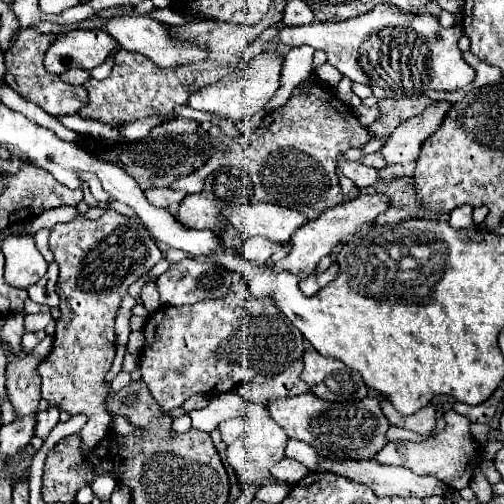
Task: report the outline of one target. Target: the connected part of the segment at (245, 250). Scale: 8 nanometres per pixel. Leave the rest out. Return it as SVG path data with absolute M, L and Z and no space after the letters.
M246 238L244 246L242 246L242 256L246 260L266 264L270 260L272 252L276 252L278 248L282 248L282 246L266 240L266 238Z

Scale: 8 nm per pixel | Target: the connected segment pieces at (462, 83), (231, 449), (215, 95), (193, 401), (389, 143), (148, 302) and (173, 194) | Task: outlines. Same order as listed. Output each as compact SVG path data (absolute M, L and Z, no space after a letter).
M380 4L346 22L312 22L278 28L278 40L282 44L322 48L328 54L328 64L336 66L352 82L370 86L378 100L400 100L404 96L420 96L428 90L454 92L466 88L476 72L464 62L458 48L462 34L462 26L442 28L432 14L408 14L388 4Z
M246 400L246 406L244 406L242 414L244 414L244 418L246 418L246 430L242 432L242 436L240 436L234 444L228 446L228 450L226 450L226 460L228 460L228 464L236 470L240 488L250 486L250 484L256 484L256 486L260 488L260 486L270 484L270 468L272 468L280 458L284 458L284 448L286 448L288 436L286 436L286 432L284 432L284 428L280 428L280 426L270 418L270 412L266 410L266 402Z
M280 52L258 54L248 62L248 66L240 74L224 76L216 84L212 84L208 88L200 88L200 92L194 92L188 100L188 106L196 108L196 110L204 110L208 114L216 114L220 118L226 118L226 120L232 120L234 124L238 124L238 122L250 118L256 110L262 110L272 100L272 96L276 94L276 90L280 86L280 70L282 70Z
M196 394L196 396L188 398L188 400L182 404L182 408L184 408L186 412L192 412L192 410L200 410L200 408L206 408L206 406L208 406L208 402L210 402L210 396L204 396L204 394Z
M438 102L438 104L430 106L428 112L420 114L420 116L414 116L412 120L406 120L402 126L398 126L380 150L386 164L414 162L420 154L422 142L430 134L436 132L436 128L440 126L448 108L450 108L448 102Z
M148 282L144 288L142 288L142 296L140 296L142 304L146 306L148 312L156 312L160 308L160 302L158 302L158 292L156 292L156 284L154 282Z
M150 188L144 194L150 204L156 204L158 208L168 208L168 210L174 210L186 196L184 190L170 190L170 188Z

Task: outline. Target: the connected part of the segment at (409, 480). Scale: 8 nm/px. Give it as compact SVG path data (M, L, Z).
M320 460L318 464L318 472L334 472L338 476L346 476L348 480L354 482L362 482L368 484L378 496L416 496L416 498L428 498L428 496L444 496L448 486L432 476L416 476L412 474L408 468L400 468L400 466L382 466L374 460L364 460L364 462L354 462L354 460L346 460L346 462L334 462L334 460Z

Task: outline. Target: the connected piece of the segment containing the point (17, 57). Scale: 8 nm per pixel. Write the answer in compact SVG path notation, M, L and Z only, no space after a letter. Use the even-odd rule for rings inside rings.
M26 28L20 32L16 44L4 54L4 64L6 64L6 76L4 82L14 88L20 96L24 96L28 102L38 104L44 112L48 112L50 116L58 118L58 116L74 116L80 112L80 108L84 108L84 104L88 104L88 92L84 86L72 86L72 84L64 84L56 74L48 74L42 66L42 54L48 50L50 42L52 42L52 34L42 34L36 32L34 28Z

